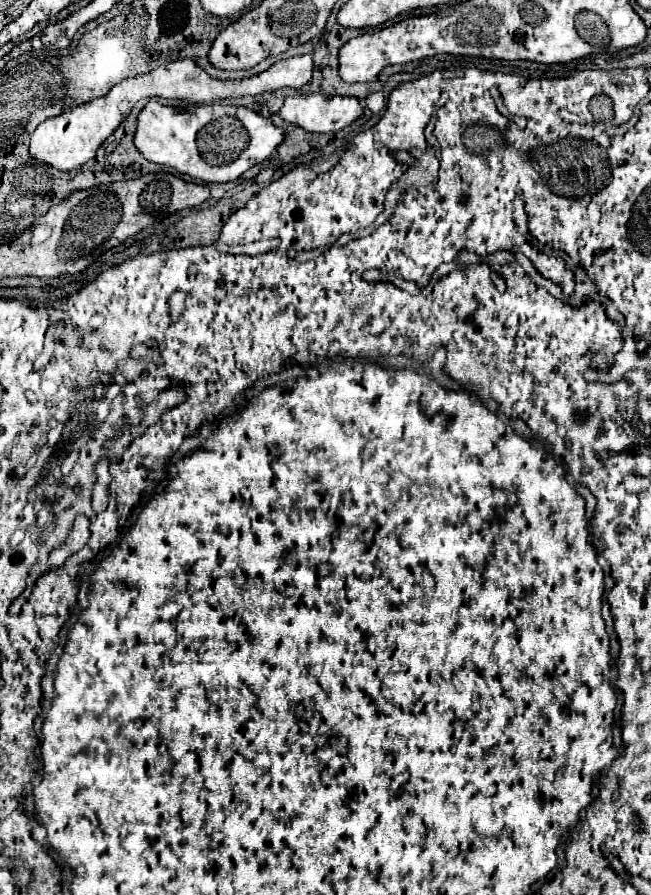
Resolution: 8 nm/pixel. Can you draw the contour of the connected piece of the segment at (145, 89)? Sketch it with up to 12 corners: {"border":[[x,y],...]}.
{"border":[[166,63],[46,119],[30,155],[60,171],[94,157],[140,99],[198,105],[266,93]]}

